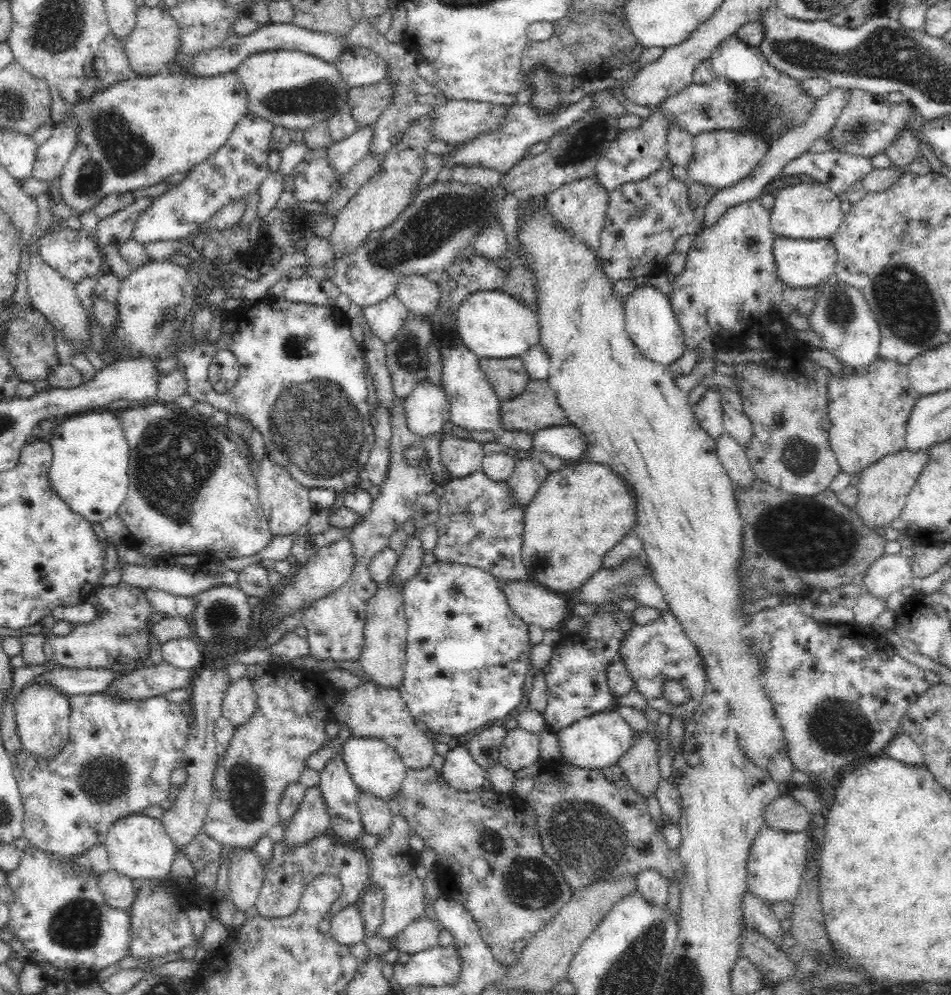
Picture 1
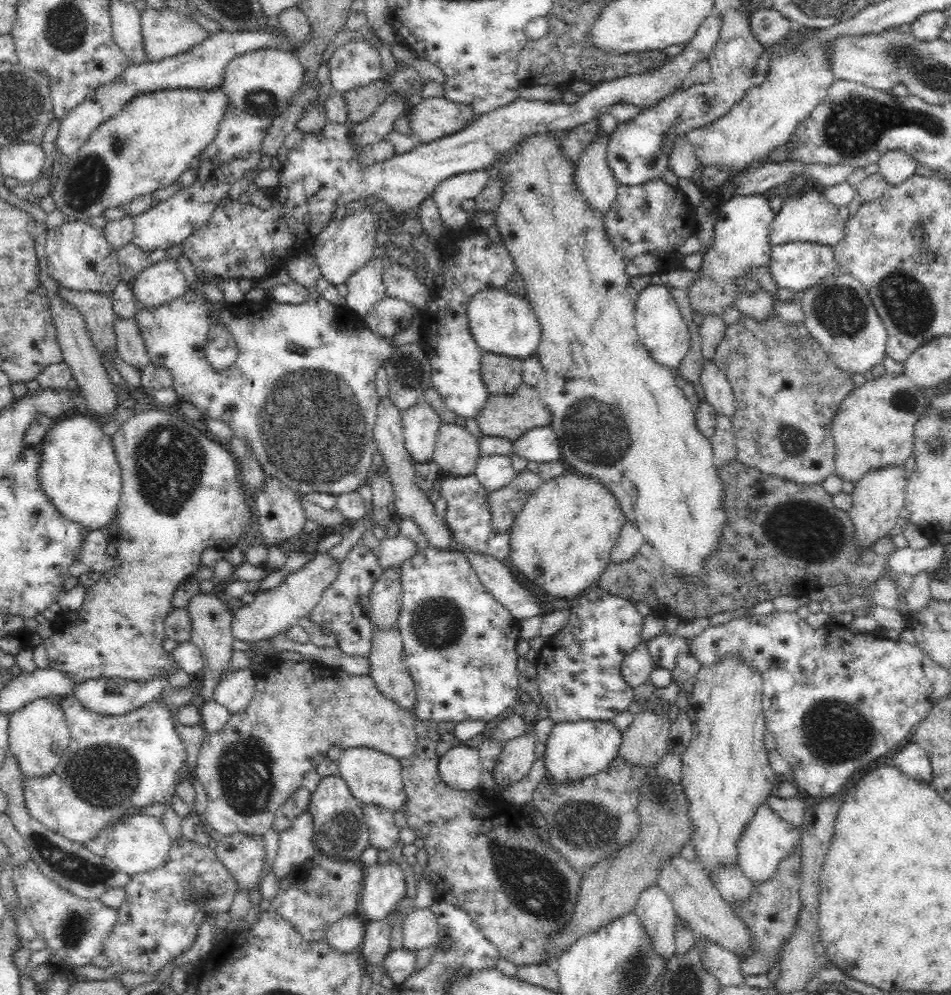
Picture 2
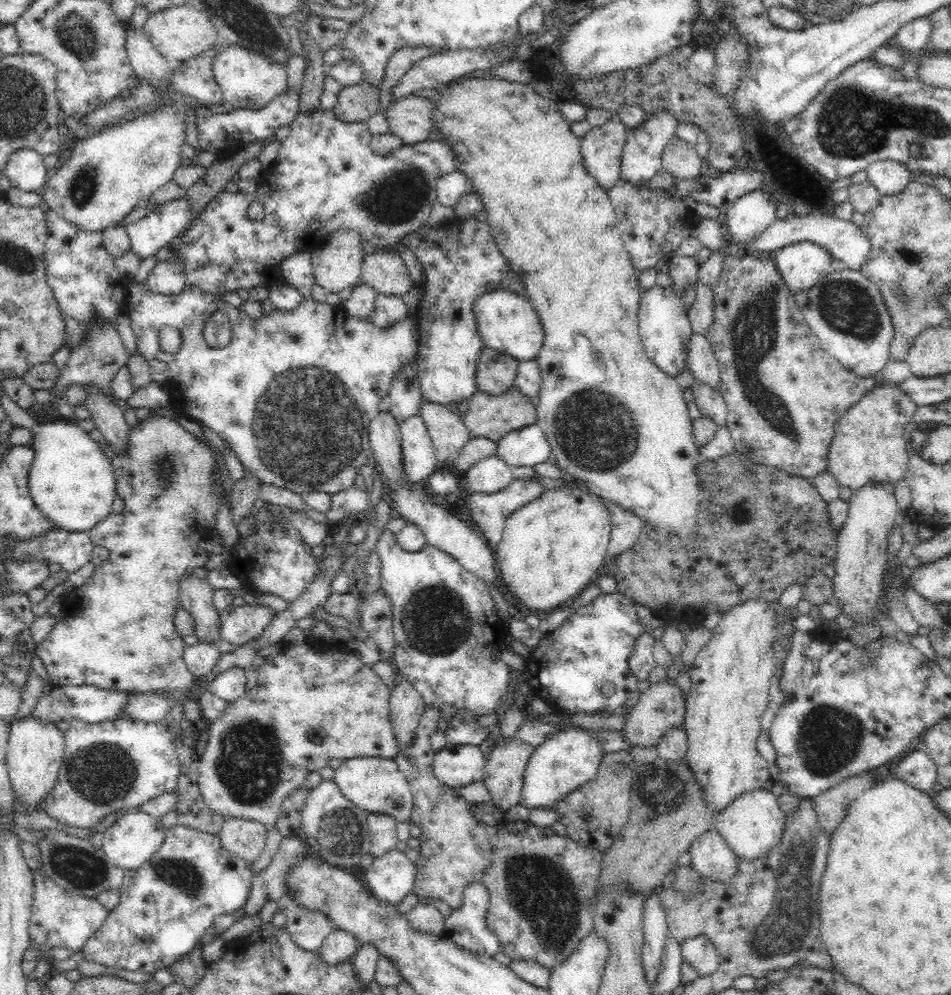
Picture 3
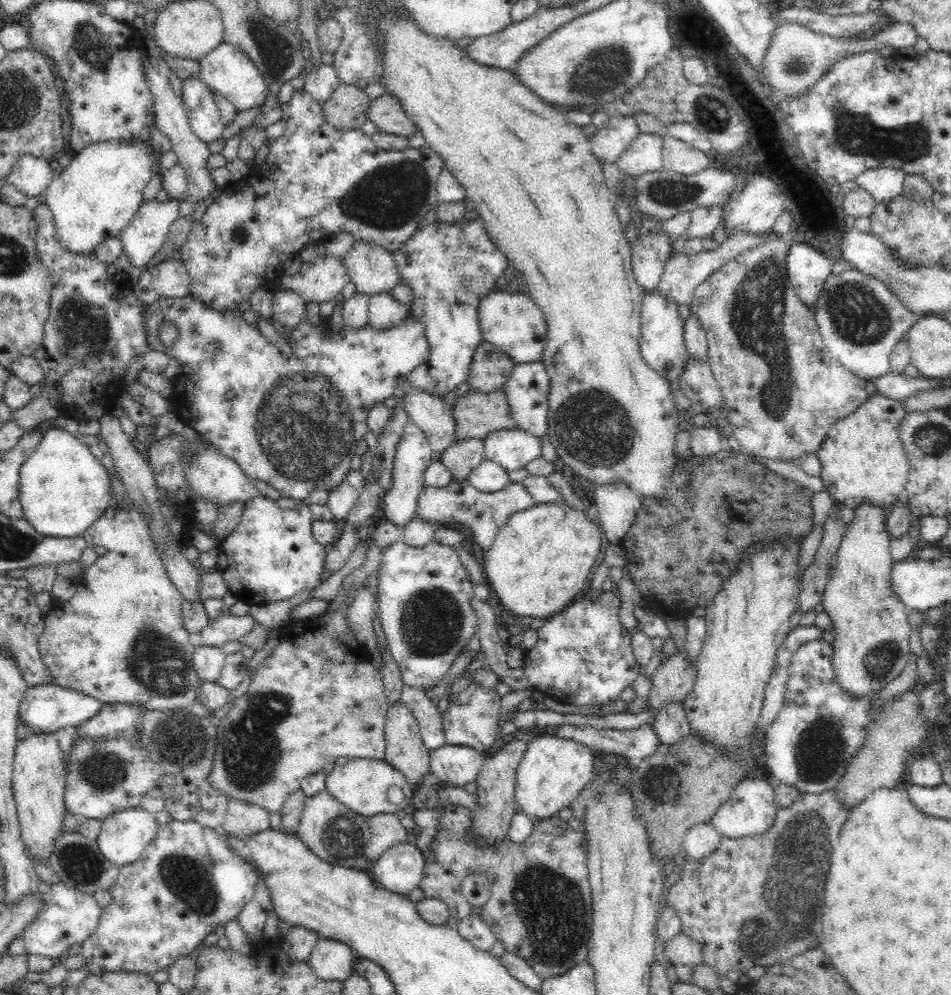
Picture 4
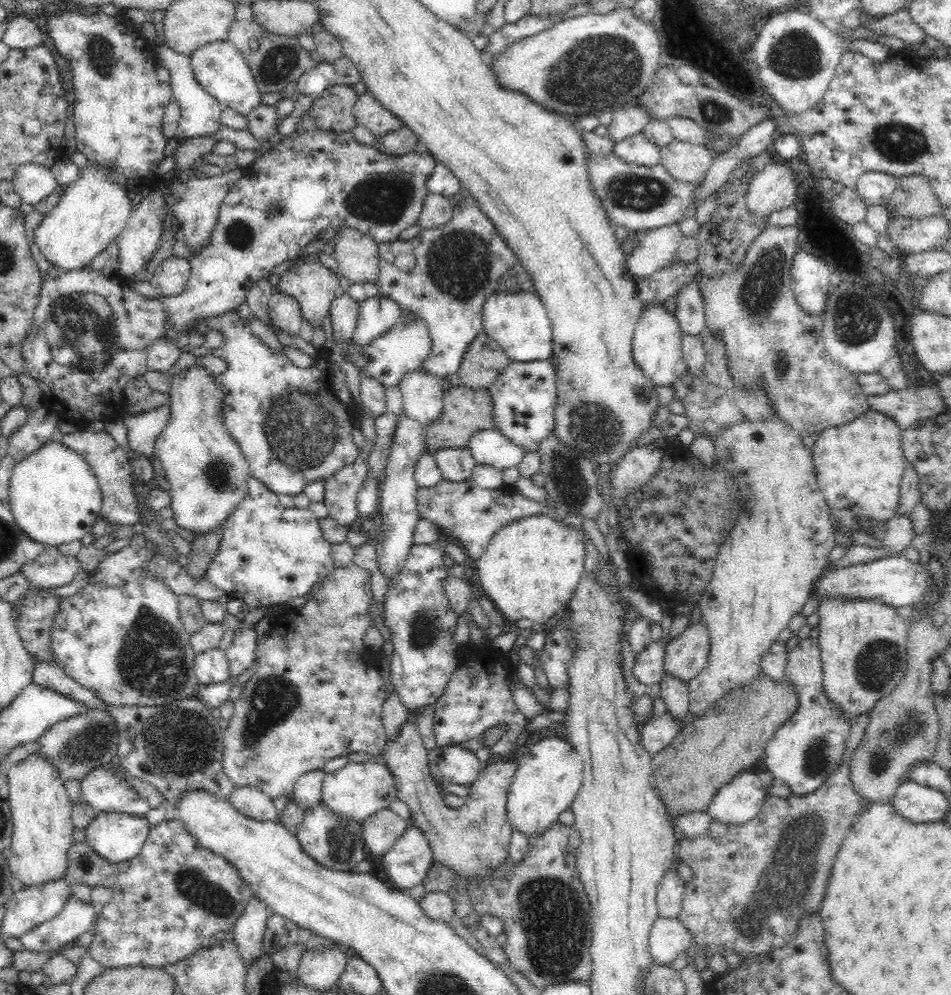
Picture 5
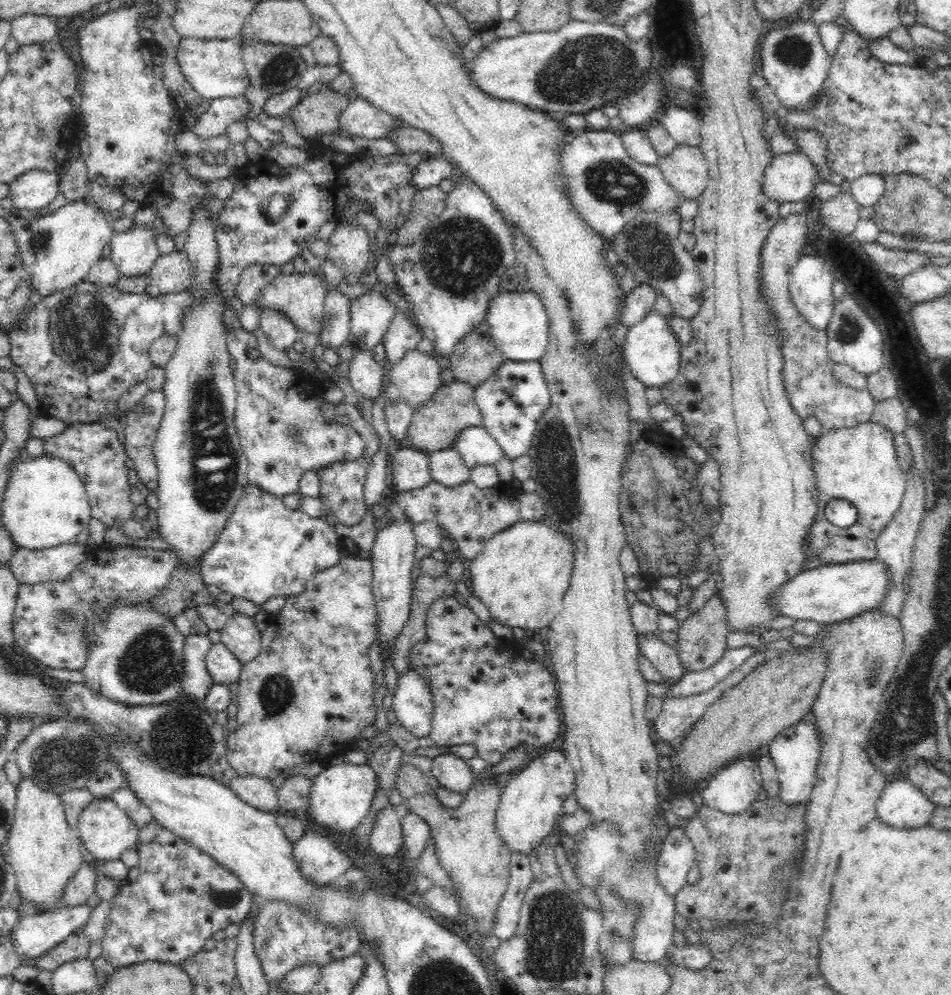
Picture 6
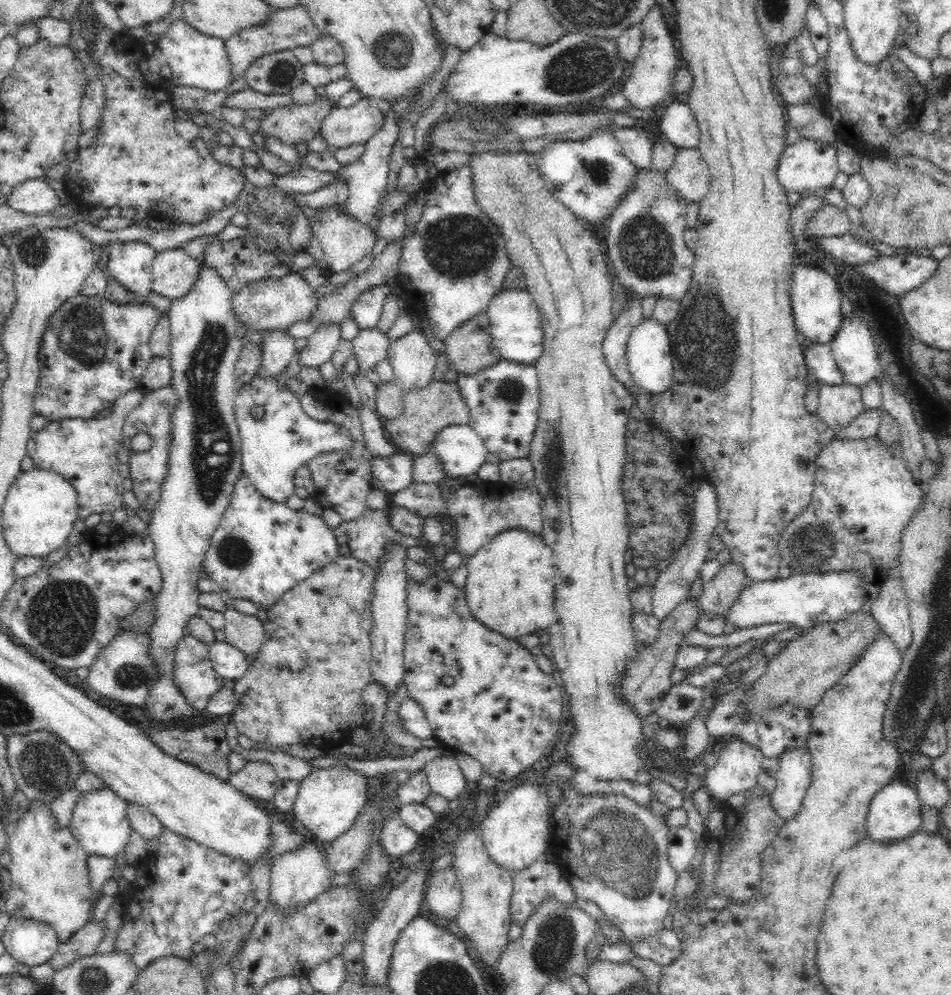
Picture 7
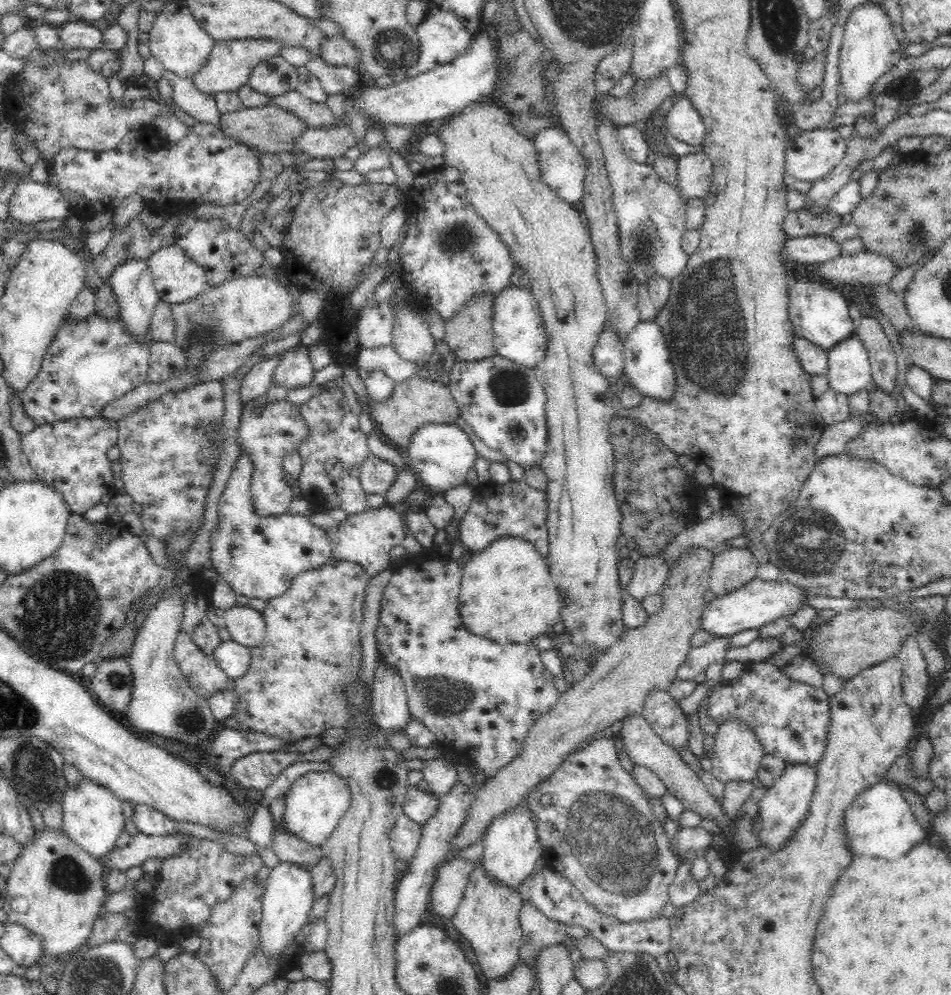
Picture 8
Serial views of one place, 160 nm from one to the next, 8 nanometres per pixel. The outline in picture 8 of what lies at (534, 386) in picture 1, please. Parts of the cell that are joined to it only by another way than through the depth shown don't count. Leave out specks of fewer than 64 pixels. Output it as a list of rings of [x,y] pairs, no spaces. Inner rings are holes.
[[[410,376],[402,382],[395,383],[394,390],[389,399],[382,402],[367,401],[364,403],[368,408],[374,427],[390,442],[408,448],[412,435],[425,424],[454,424],[461,416],[458,403],[453,399],[448,384],[428,379],[426,376]]]

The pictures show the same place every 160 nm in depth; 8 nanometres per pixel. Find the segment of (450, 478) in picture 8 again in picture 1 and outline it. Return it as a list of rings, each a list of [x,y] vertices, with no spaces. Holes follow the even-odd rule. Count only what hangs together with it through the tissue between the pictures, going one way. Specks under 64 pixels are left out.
[[[571,424],[551,426],[533,433],[533,448],[564,460],[585,458],[588,447],[582,431]]]

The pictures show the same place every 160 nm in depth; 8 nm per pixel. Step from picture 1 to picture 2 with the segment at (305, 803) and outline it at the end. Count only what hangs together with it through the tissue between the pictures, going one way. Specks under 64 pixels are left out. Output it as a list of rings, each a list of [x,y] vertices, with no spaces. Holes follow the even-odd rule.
[[[308,808],[300,812],[290,828],[280,835],[279,848],[273,862],[273,869],[278,880],[288,877],[290,870],[296,870],[306,858],[310,858],[318,850],[315,844],[315,832],[312,815]]]

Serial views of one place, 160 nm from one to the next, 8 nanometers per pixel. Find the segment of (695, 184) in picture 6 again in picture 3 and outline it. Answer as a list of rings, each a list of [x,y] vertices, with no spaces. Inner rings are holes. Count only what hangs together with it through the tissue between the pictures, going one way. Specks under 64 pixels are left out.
[[[674,137],[662,154],[662,165],[676,179],[691,179],[706,170],[705,161],[685,140]]]

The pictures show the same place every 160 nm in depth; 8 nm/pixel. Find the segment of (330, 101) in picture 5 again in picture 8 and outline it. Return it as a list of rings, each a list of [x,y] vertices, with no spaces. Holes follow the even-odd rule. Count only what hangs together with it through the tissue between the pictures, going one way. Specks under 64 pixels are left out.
[[[276,104],[256,108],[242,108],[238,112],[224,114],[221,116],[221,124],[224,135],[238,140],[239,143],[244,143],[250,149],[272,154],[292,152],[298,138],[308,130],[308,125],[304,123],[304,120],[292,112],[279,108]]]

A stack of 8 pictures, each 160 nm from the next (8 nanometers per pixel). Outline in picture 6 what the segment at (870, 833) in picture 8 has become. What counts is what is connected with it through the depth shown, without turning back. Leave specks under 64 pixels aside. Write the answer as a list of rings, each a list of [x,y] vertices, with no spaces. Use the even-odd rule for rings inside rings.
[[[906,777],[888,782],[876,801],[877,817],[894,828],[920,828],[929,824],[934,804]]]

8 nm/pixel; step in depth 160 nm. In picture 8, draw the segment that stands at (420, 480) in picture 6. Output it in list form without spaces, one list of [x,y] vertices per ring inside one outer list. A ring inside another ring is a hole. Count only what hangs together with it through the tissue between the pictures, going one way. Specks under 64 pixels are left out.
[[[370,454],[360,467],[362,488],[367,494],[384,495],[397,474],[398,470],[393,464]]]

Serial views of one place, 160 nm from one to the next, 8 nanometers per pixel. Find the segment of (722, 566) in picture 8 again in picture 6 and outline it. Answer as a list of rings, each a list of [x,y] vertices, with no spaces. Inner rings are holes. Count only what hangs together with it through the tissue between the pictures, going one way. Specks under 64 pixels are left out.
[[[712,596],[704,608],[692,613],[680,624],[680,629],[676,633],[678,643],[673,648],[685,672],[710,668],[720,660],[728,644],[726,612],[721,599],[718,596]]]

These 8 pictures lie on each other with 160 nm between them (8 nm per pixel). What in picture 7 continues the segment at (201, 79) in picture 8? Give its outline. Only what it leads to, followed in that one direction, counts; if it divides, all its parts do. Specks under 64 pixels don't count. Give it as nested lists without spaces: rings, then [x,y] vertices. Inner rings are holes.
[[[302,5],[290,6],[290,8],[272,7],[272,12],[268,12],[268,15],[270,15],[270,18],[266,22],[244,28],[234,37],[225,40],[228,58],[232,67],[232,79],[240,76],[244,77],[246,68],[258,56],[264,56],[268,52],[294,49],[297,46],[311,46],[322,35]]]

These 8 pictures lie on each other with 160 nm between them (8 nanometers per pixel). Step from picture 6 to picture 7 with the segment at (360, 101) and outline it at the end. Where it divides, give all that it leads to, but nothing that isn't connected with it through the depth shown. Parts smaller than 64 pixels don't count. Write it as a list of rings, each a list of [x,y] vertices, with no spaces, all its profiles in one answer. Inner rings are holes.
[[[362,98],[354,106],[336,106],[330,110],[322,124],[320,135],[328,143],[329,151],[350,145],[362,146],[386,124],[386,116],[378,108],[375,100]]]

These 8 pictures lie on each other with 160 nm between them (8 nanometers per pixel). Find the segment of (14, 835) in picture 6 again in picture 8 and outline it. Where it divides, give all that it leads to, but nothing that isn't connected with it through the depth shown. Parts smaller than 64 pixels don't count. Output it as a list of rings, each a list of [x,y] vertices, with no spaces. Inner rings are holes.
[[[45,826],[43,830],[35,829],[35,838],[31,844],[22,845],[22,851],[16,856],[16,860],[12,862],[10,875],[7,877],[7,903],[3,906],[3,910],[7,914],[7,920],[13,923],[24,925],[30,932],[39,934],[43,938],[43,949],[48,956],[63,956],[64,954],[76,951],[84,940],[90,936],[95,920],[102,914],[102,906],[108,891],[105,889],[104,872],[102,865],[98,862],[97,857],[90,856],[86,851],[80,849],[72,840],[68,839],[65,832],[54,830],[49,826]]]

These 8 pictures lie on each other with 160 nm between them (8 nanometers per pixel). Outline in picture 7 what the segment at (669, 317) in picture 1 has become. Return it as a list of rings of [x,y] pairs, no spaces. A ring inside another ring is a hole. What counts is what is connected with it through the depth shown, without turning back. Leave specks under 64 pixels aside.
[[[654,317],[643,318],[630,332],[625,350],[627,366],[634,382],[648,394],[668,390],[673,383],[673,358],[669,332],[666,325]]]

